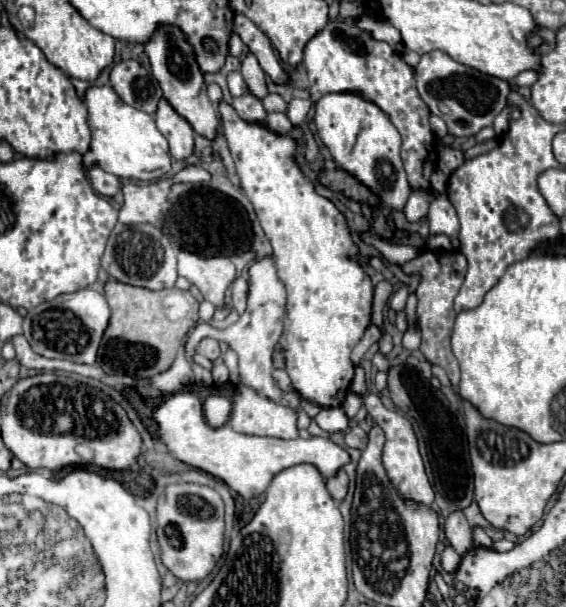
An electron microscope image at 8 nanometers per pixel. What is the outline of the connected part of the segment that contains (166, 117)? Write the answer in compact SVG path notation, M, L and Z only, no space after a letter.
M162 98L154 114L158 130L170 144L170 154L178 160L186 160L194 148L194 130L192 126L174 112L174 108Z

